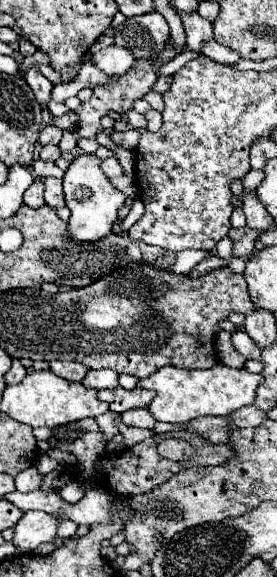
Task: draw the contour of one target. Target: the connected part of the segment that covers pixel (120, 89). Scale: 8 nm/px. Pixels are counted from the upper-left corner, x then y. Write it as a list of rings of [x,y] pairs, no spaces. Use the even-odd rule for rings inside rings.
[[[168,43],[166,49],[162,51],[162,57],[158,57],[158,59],[150,59],[150,61],[138,61],[138,63],[136,63],[126,75],[122,75],[122,77],[114,77],[114,83],[108,83],[108,85],[100,85],[100,87],[96,87],[92,99],[86,101],[86,103],[82,103],[82,105],[76,109],[76,113],[80,115],[80,121],[82,121],[82,123],[80,123],[80,137],[96,137],[96,133],[102,131],[102,127],[100,127],[100,119],[102,119],[104,115],[108,115],[110,111],[126,113],[128,109],[132,109],[132,101],[134,101],[134,99],[140,99],[144,93],[148,93],[150,87],[154,85],[154,81],[158,79],[158,75],[152,71],[152,63],[154,63],[154,61],[170,61],[170,59],[176,57],[176,55],[178,55],[178,51],[172,49],[170,43]]]

